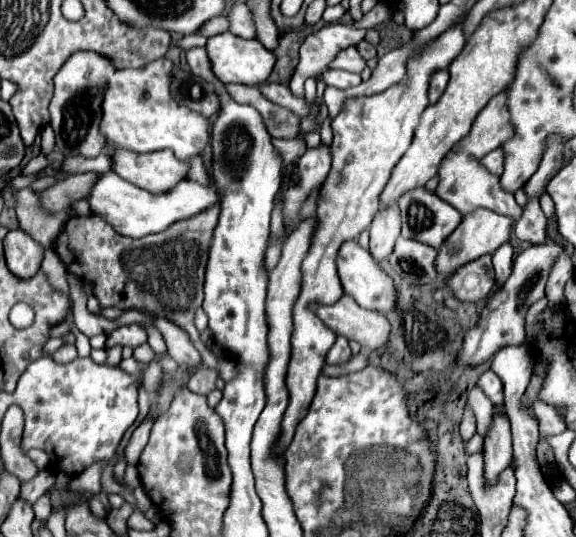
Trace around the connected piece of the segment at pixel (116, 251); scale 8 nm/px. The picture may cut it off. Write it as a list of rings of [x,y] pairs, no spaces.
[[[220,205],[208,209],[206,213],[198,213],[198,217],[178,221],[170,225],[170,229],[154,235],[146,235],[144,239],[124,237],[106,225],[100,215],[88,217],[70,217],[56,237],[56,253],[70,273],[80,275],[82,281],[88,281],[94,289],[94,297],[100,301],[100,307],[138,307],[148,309],[166,319],[174,321],[182,329],[190,333],[196,349],[202,355],[202,363],[210,369],[216,369],[224,381],[230,381],[234,375],[236,363],[226,359],[218,361],[214,353],[200,341],[194,313],[202,305],[202,285],[204,285],[204,267],[208,261],[210,237],[216,227],[220,213]]]

